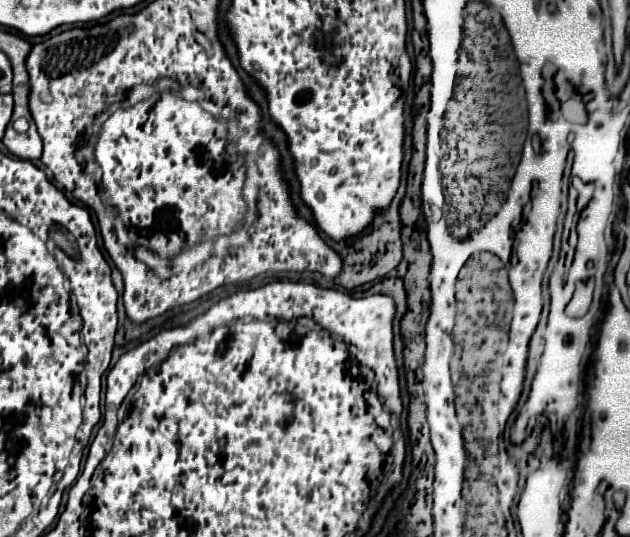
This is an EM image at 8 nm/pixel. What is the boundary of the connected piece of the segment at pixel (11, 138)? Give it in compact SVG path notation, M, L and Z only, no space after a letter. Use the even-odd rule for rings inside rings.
M9 128L3 136L3 144L17 158L23 158L23 160L39 160L41 158L41 138L35 130L17 134L15 130Z

